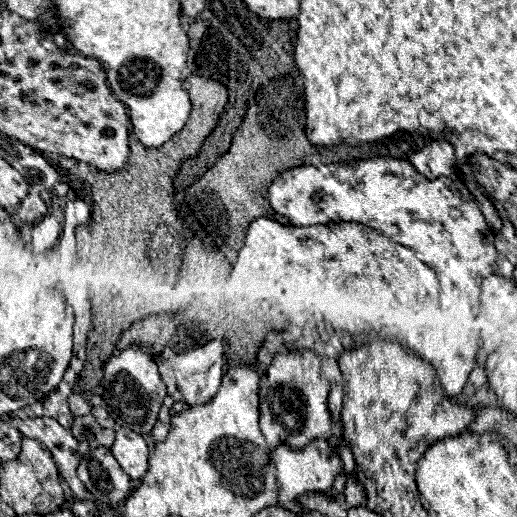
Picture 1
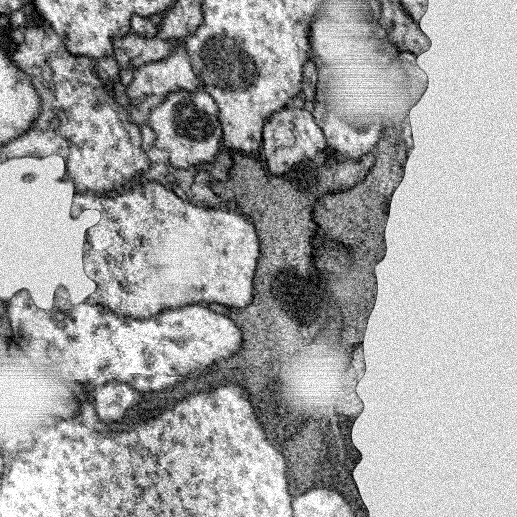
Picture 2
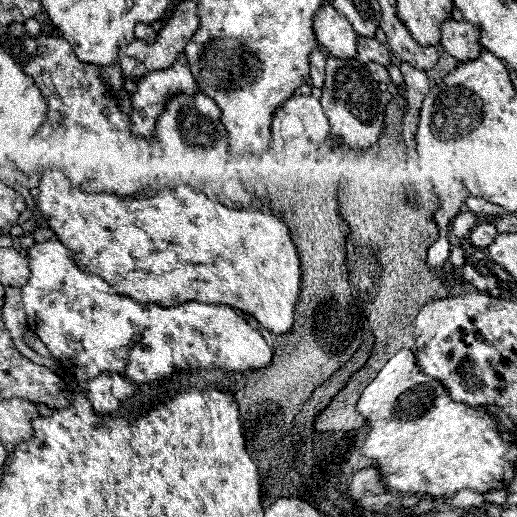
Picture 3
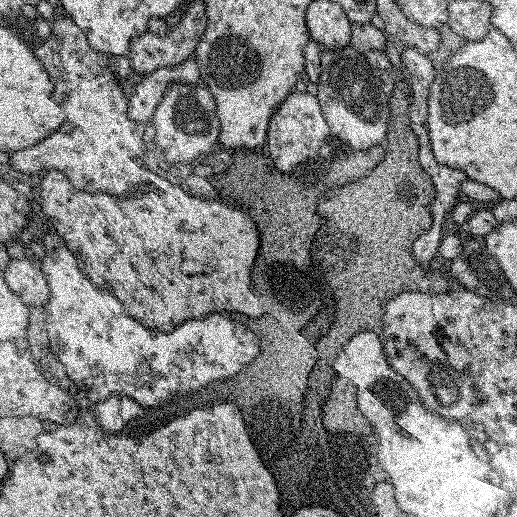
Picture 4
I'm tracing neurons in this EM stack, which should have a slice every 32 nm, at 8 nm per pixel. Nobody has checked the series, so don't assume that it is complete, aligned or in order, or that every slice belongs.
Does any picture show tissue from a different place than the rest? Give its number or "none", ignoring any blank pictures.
none

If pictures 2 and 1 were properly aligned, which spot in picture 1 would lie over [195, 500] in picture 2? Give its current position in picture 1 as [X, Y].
[383, 41]

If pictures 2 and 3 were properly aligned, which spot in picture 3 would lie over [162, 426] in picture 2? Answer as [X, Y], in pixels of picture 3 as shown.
[154, 422]

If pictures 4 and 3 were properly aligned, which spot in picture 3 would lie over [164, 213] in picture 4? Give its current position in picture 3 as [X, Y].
[176, 210]

